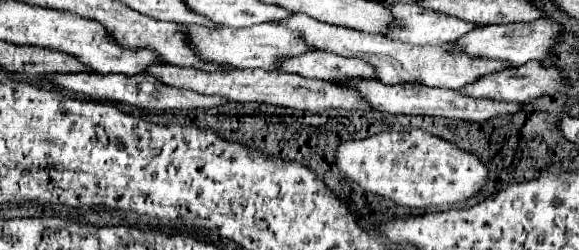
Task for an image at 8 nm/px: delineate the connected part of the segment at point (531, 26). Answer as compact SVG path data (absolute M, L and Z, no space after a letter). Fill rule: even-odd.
M537 19L531 23L511 23L511 25L485 25L471 29L469 33L465 33L463 37L459 37L449 45L469 53L469 57L491 57L491 59L511 61L513 65L523 65L531 59L543 59L543 55L555 43L557 31L559 27L547 19Z

